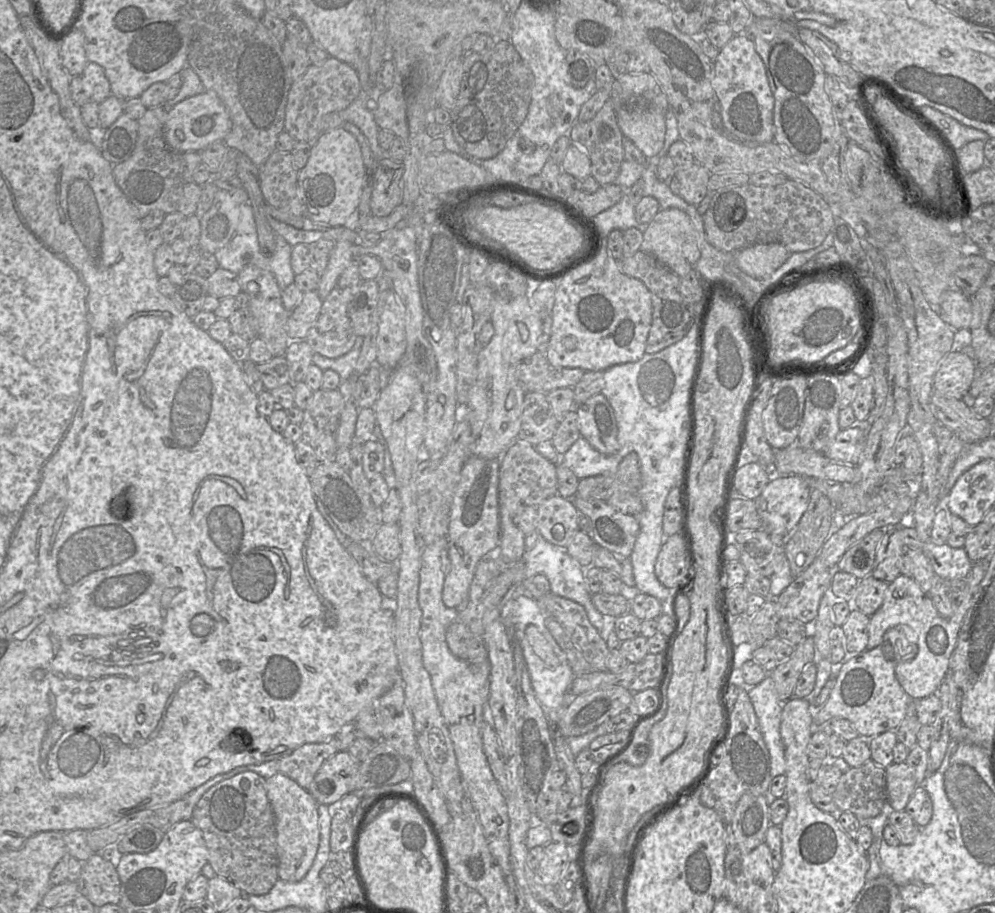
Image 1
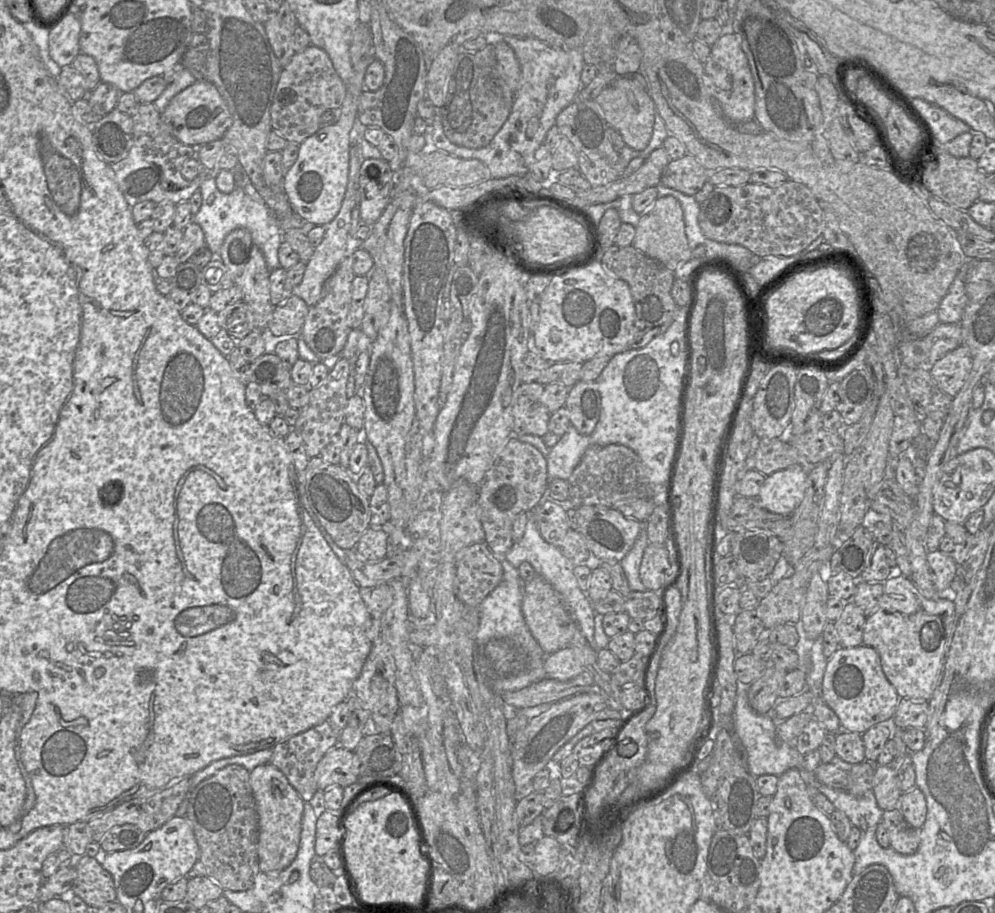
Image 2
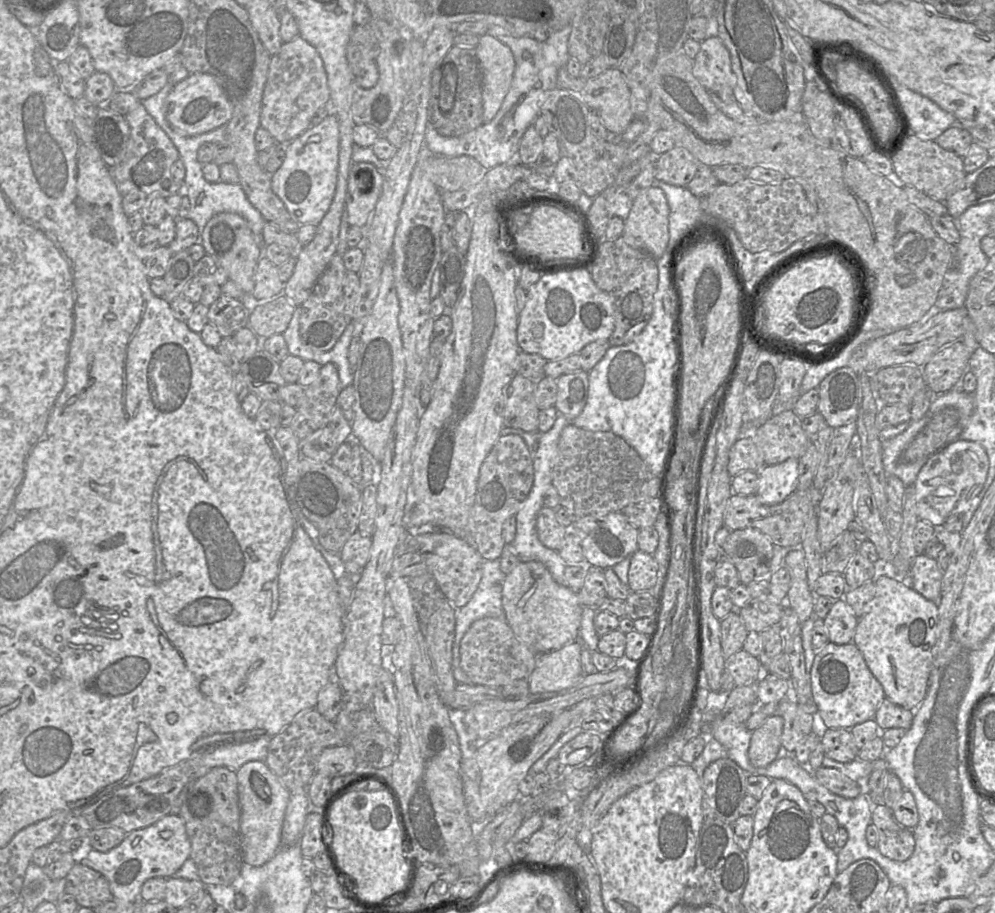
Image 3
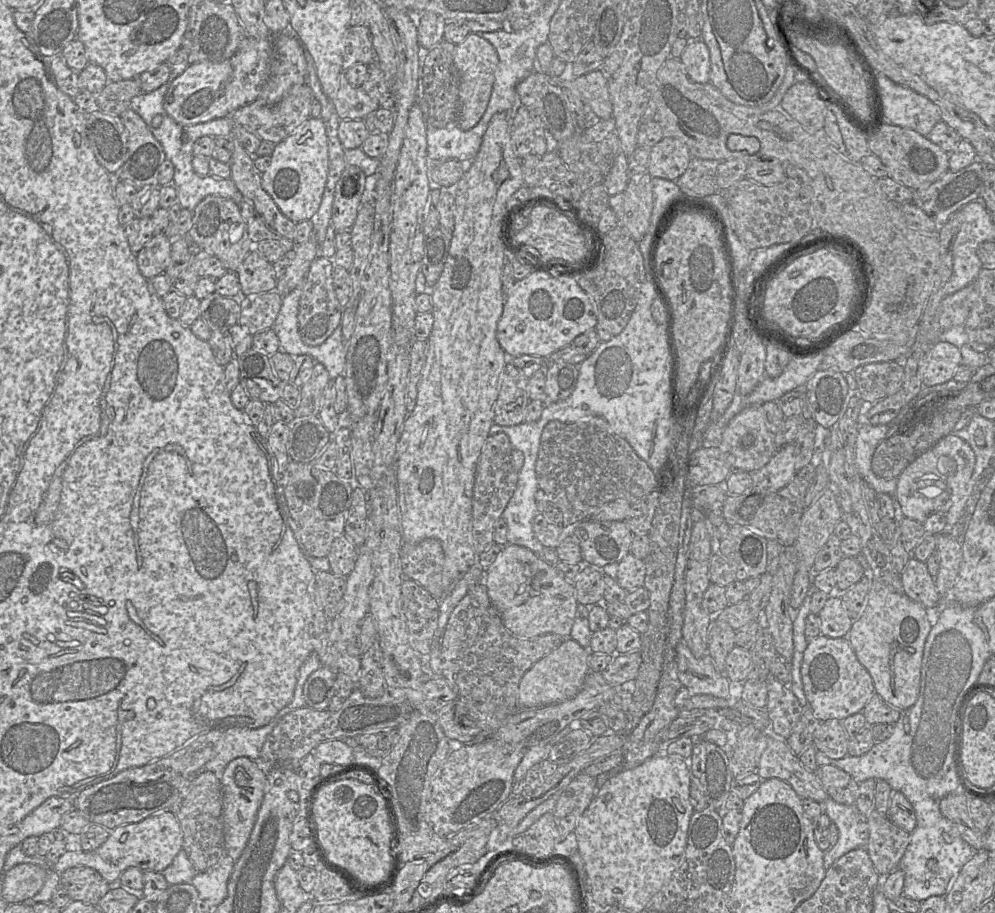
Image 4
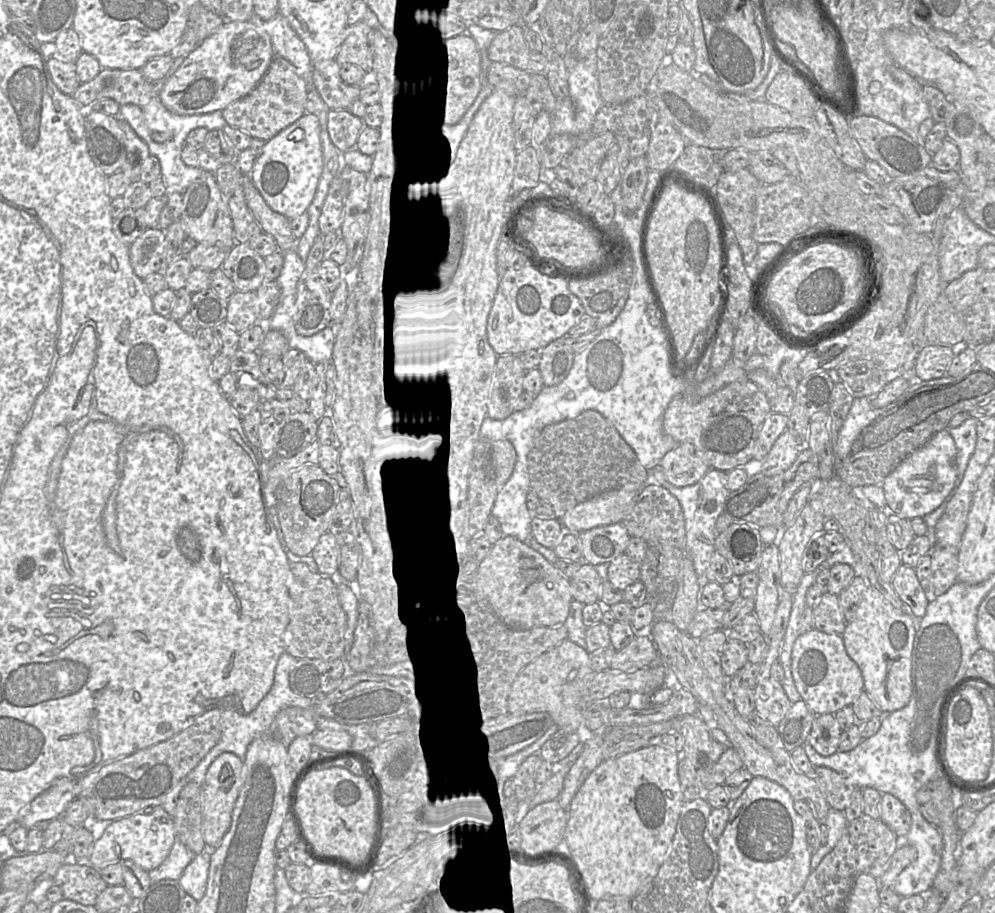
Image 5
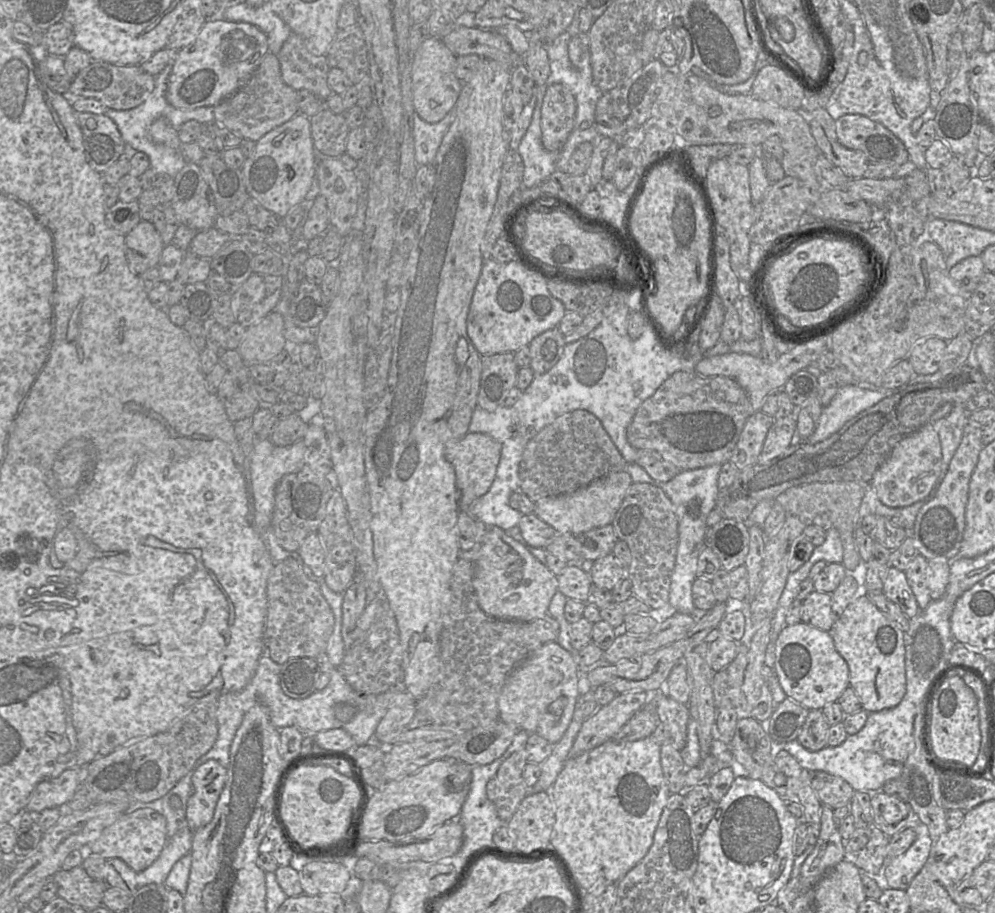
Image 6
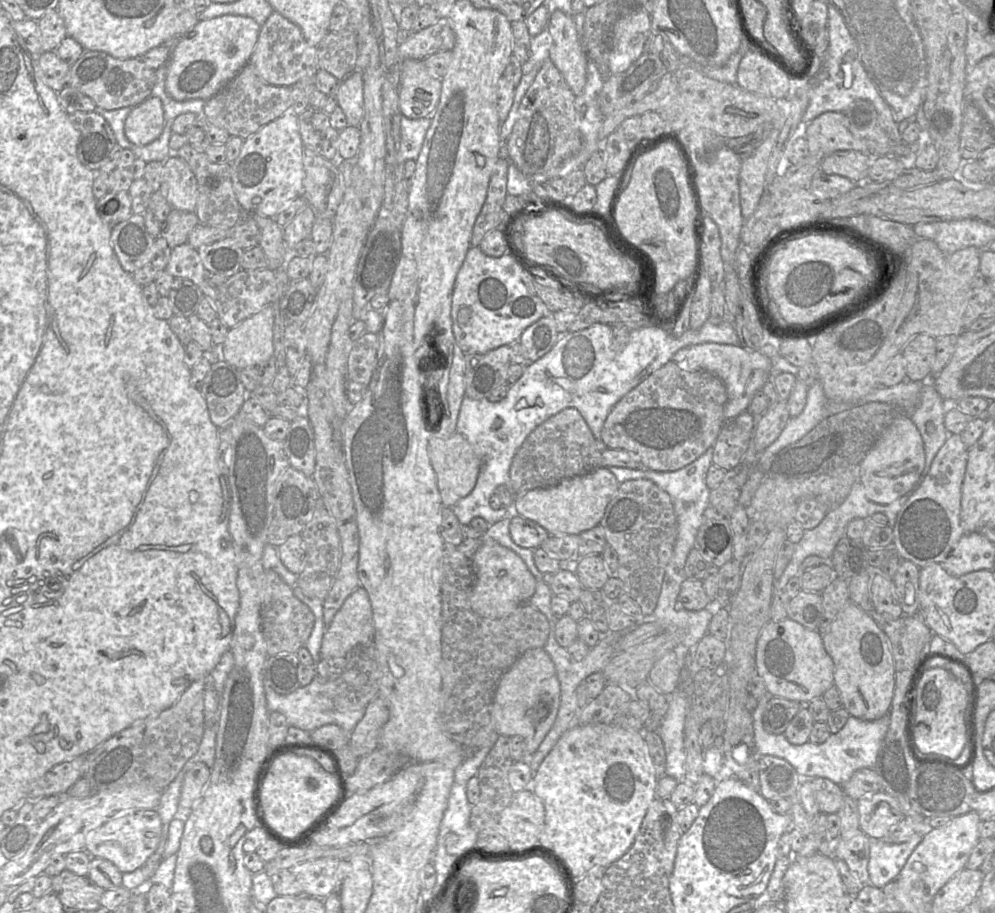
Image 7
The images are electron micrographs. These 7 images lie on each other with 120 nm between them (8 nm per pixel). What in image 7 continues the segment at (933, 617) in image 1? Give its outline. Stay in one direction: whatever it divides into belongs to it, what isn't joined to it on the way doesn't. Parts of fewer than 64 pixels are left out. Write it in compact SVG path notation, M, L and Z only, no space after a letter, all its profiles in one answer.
M849 602L822 633L825 650L834 663L834 686L851 717L874 721L888 714L895 690L895 664L890 641L874 619Z

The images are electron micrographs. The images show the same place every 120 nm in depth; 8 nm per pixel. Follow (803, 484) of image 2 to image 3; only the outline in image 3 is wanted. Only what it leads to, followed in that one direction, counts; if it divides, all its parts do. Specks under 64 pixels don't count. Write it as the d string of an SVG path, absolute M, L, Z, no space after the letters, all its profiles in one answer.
M799 459L766 465L758 474L758 498L765 504L779 504L798 489Z

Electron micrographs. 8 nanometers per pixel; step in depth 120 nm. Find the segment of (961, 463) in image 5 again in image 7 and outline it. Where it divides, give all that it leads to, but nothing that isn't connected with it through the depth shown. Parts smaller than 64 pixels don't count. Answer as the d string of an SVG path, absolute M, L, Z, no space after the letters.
M934 386L922 391L919 405L909 415L923 439L926 471L949 436L944 424L945 413L956 408L957 401L943 399Z

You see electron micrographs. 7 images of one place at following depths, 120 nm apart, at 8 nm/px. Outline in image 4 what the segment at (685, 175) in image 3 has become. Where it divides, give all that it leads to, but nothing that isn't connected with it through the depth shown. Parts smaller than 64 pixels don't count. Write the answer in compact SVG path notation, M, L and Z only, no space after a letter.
M664 137L649 150L647 172L651 177L676 181L685 172L692 157L683 141Z

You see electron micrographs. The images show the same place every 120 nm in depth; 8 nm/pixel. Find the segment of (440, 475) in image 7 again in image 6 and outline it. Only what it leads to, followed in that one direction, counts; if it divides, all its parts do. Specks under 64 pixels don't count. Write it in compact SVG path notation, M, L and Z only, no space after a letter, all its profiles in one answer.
M470 432L461 439L446 444L444 456L455 471L460 509L467 509L480 496L487 493L495 479L501 448L501 444L492 437Z

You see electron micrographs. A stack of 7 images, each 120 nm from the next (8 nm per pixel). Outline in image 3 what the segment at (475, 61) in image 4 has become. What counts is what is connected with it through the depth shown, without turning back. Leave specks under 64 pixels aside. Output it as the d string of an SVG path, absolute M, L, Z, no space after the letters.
M488 34L479 37L475 52L482 72L483 122L491 121L499 111L513 80L515 59L511 49Z

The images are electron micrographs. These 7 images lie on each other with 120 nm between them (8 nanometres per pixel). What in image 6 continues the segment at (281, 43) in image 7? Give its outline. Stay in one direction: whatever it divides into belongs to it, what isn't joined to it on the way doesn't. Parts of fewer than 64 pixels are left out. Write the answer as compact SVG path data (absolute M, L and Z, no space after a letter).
M292 32L276 56L280 62L283 81L296 91L309 90L323 102L334 93L327 83L330 66L326 56L312 53L299 35Z

